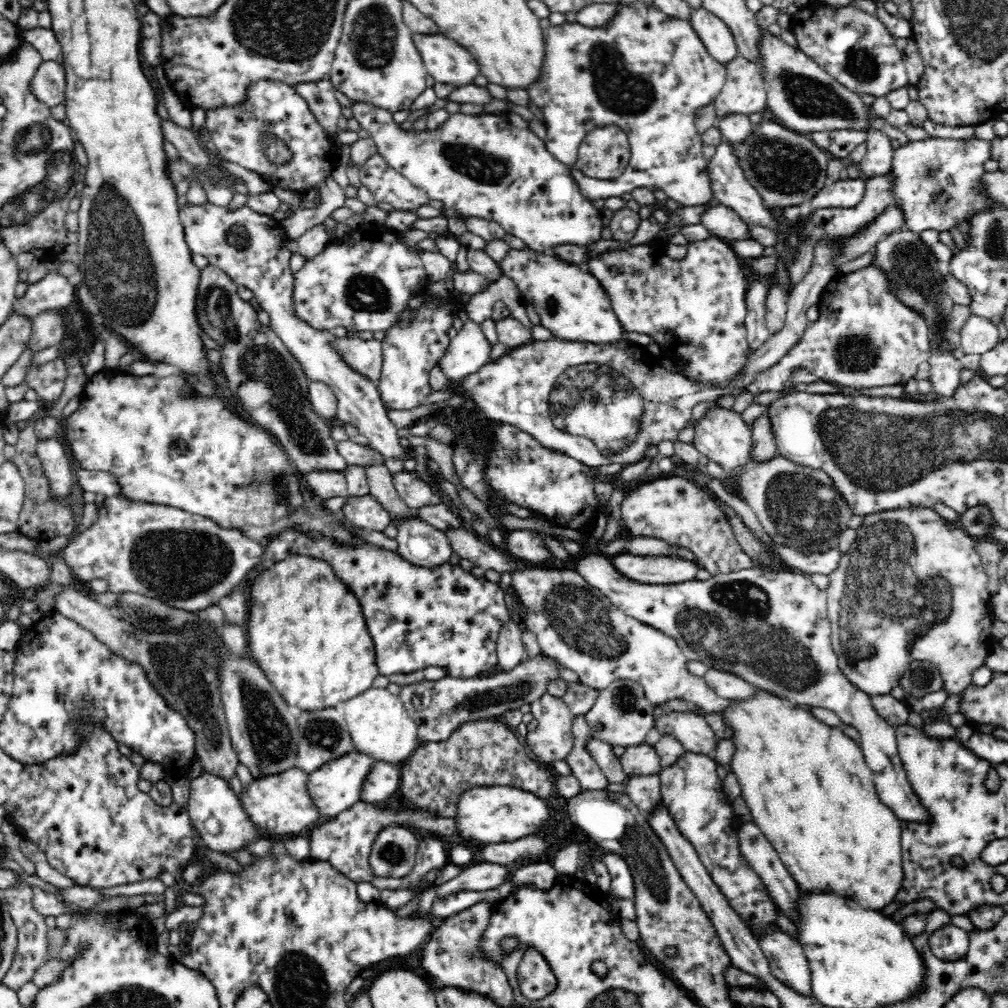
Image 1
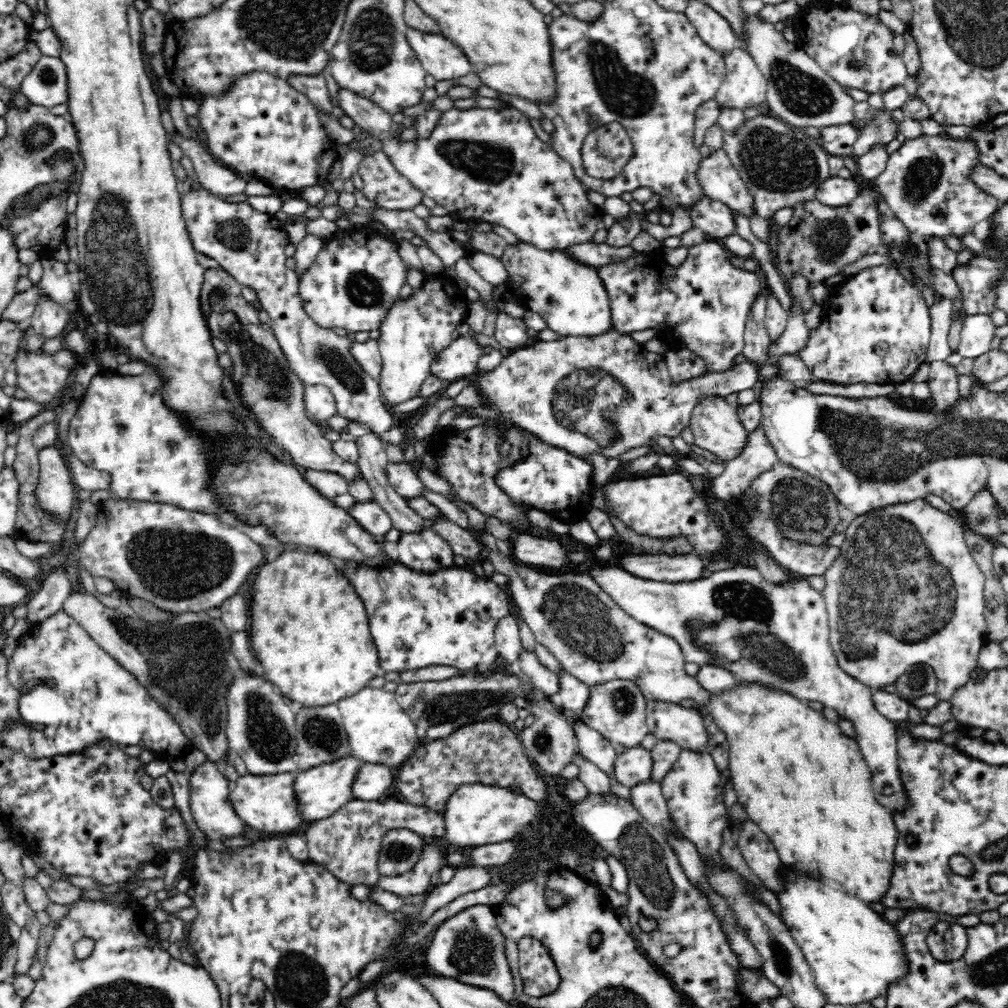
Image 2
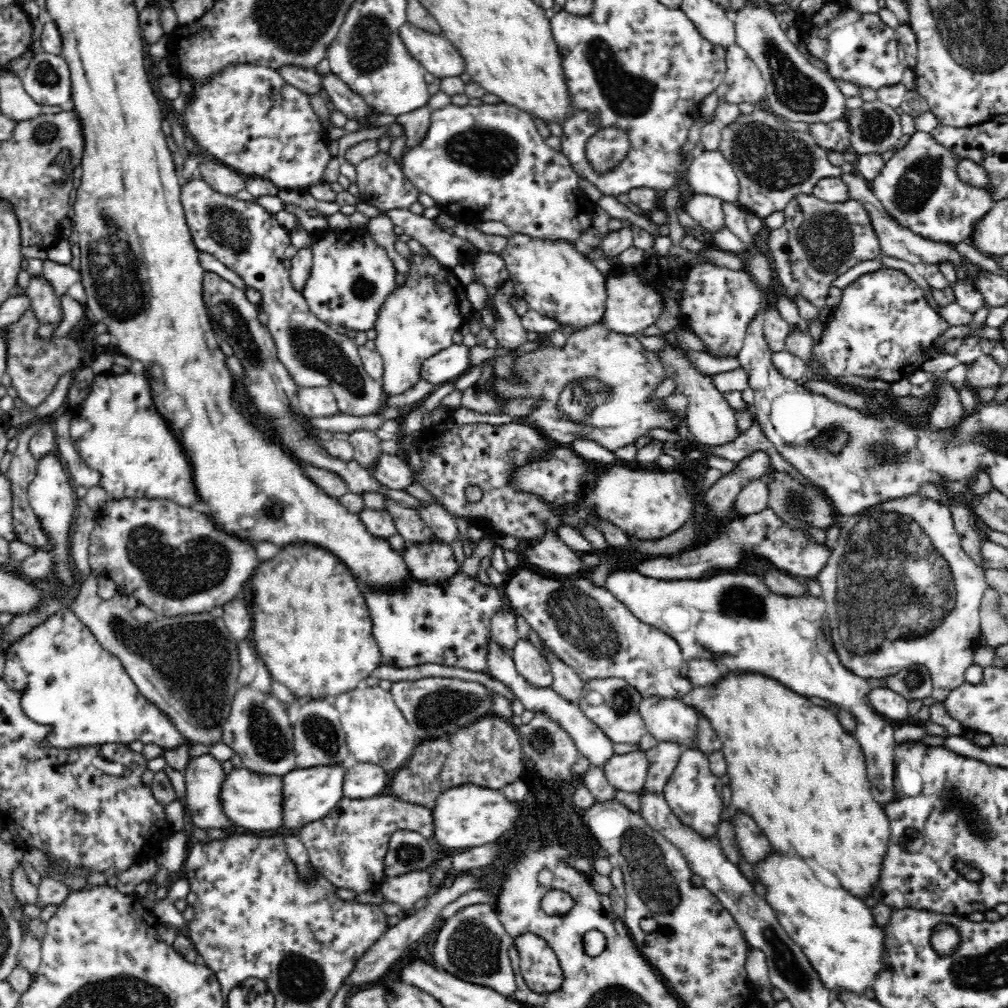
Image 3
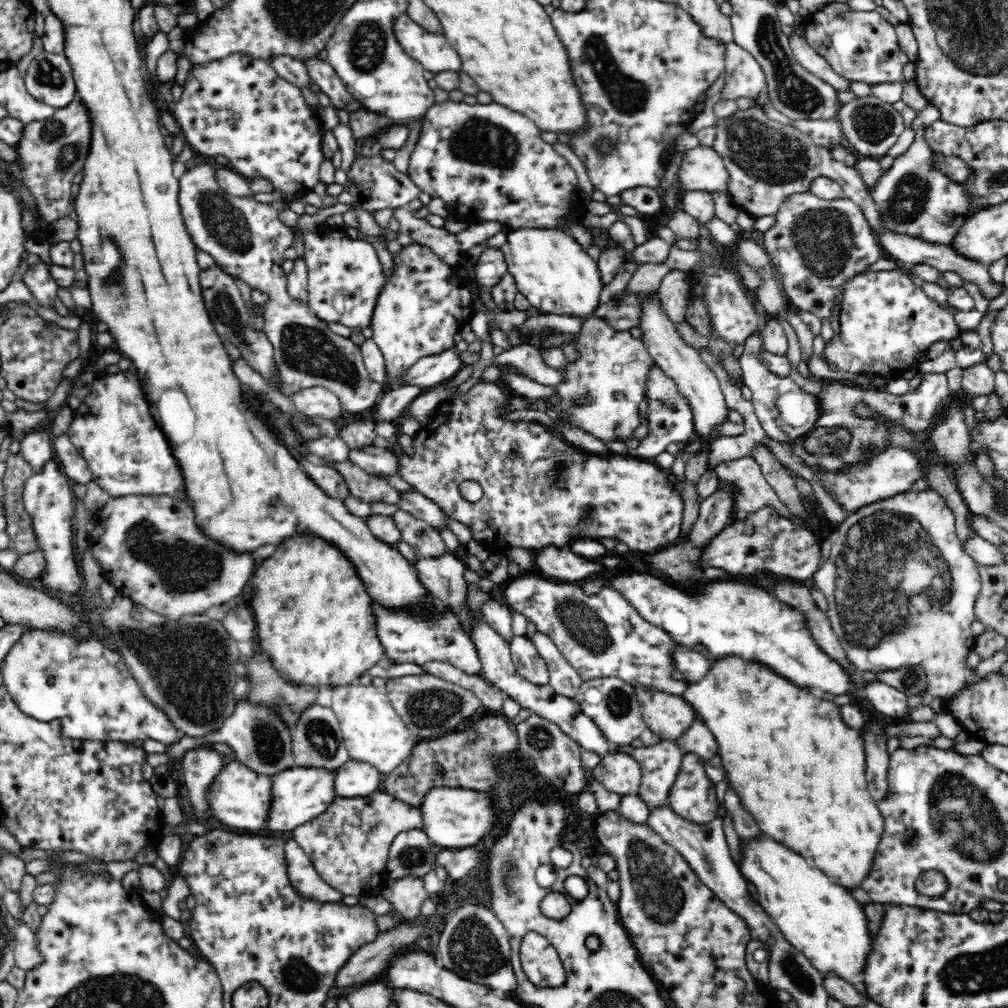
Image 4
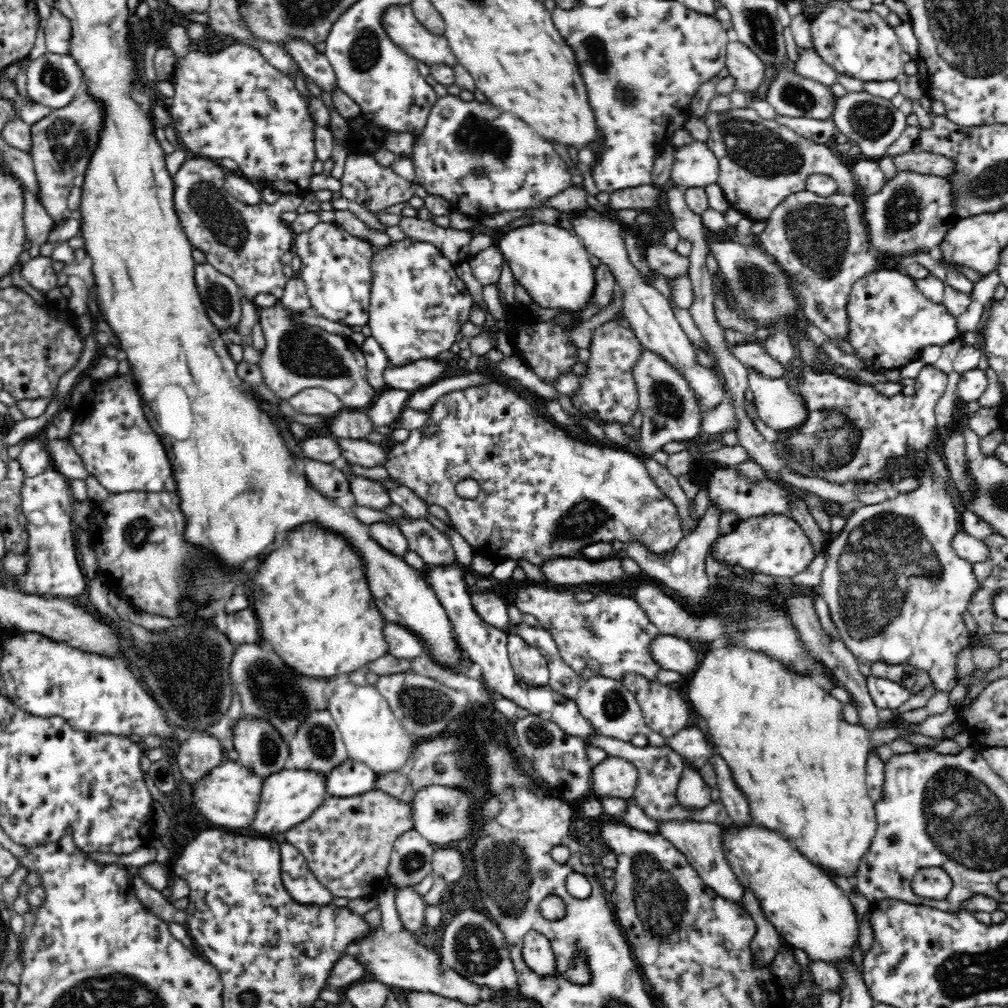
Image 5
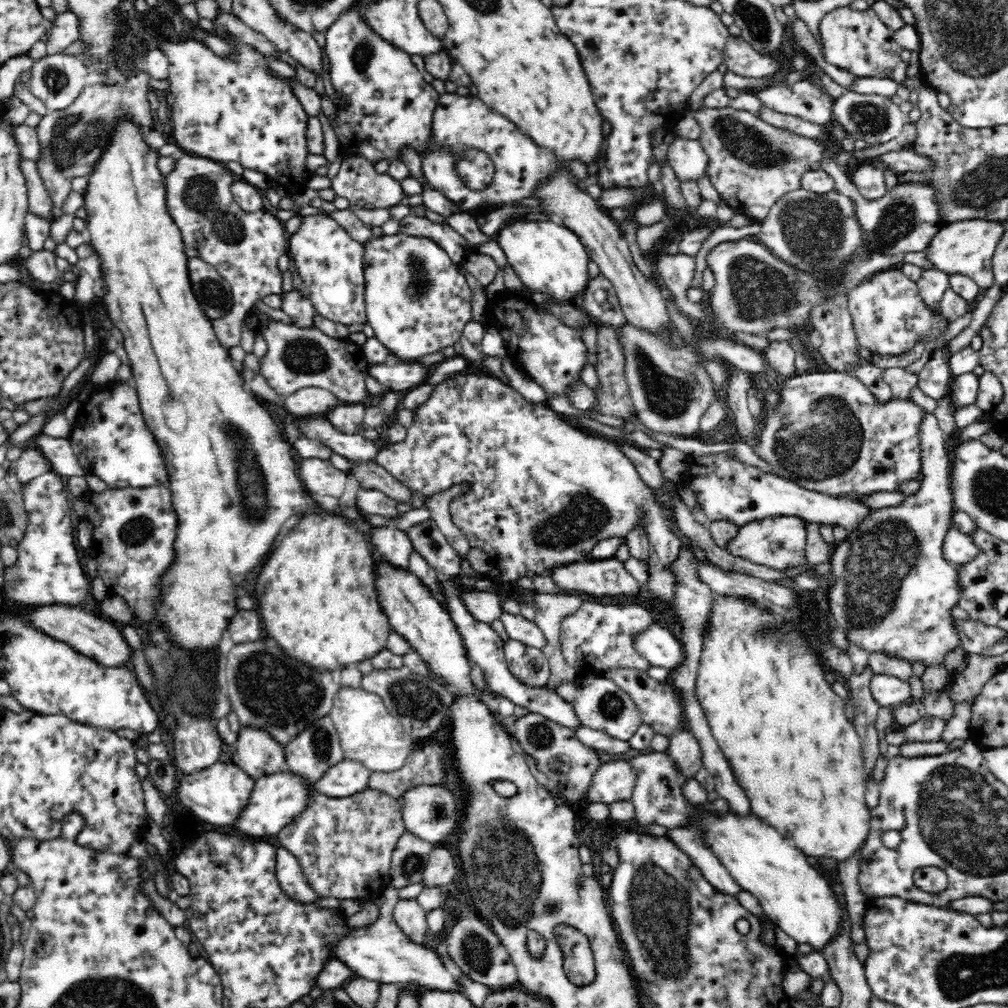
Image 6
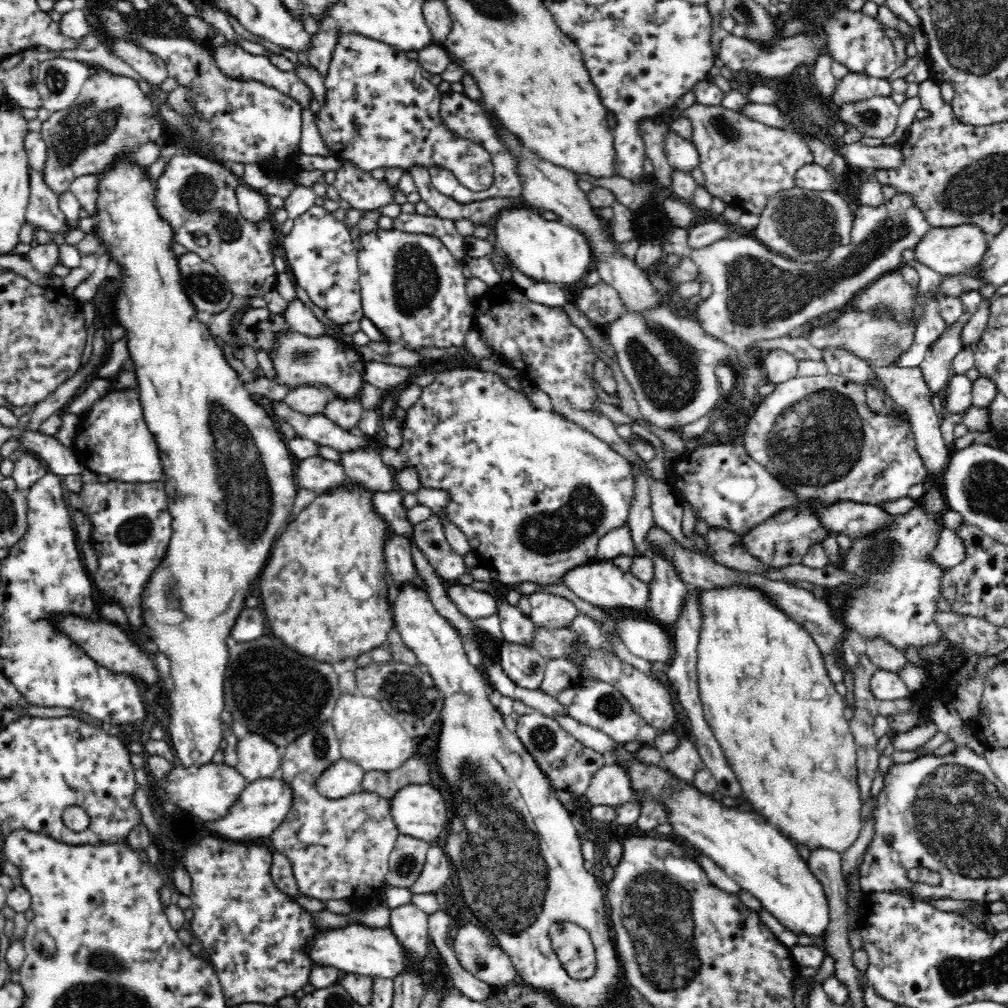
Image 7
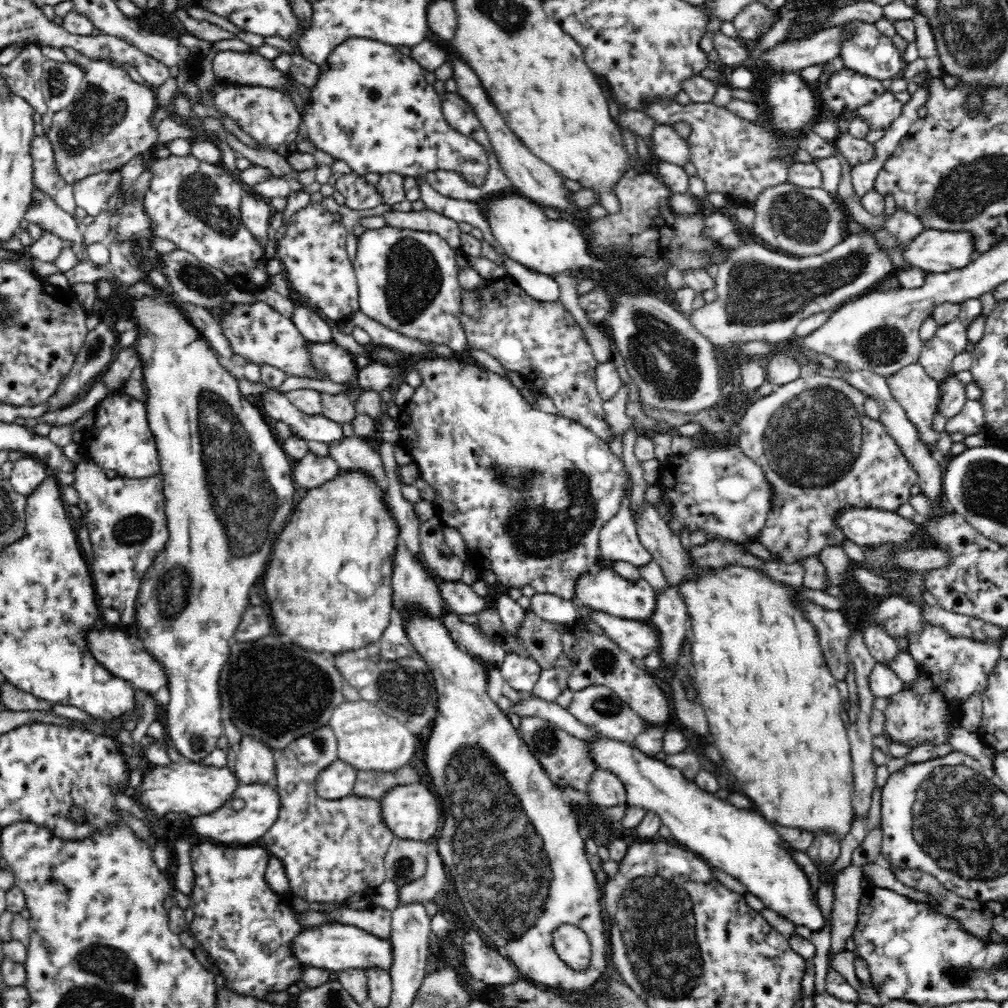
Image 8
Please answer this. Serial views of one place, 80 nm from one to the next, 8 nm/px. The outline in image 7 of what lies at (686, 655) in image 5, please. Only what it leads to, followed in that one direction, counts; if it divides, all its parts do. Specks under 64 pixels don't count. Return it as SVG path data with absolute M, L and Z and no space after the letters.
M620 617L613 622L613 632L630 654L644 658L651 664L662 662L668 665L673 659L674 642L657 623Z

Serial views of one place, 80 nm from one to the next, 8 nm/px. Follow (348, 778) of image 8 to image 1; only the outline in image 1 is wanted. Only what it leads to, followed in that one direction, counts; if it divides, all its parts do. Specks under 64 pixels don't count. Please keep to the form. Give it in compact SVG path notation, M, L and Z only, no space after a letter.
M376 761L376 766L370 770L364 788L362 801L373 805L384 806L396 792L401 790L401 764Z

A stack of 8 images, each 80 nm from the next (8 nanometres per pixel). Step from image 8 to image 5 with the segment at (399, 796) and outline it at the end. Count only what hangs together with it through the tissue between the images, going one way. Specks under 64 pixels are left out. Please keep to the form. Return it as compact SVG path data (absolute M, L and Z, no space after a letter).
M426 786L418 790L412 801L412 828L416 829L426 840L442 848L454 842L463 842L468 838L468 822L474 820L472 814L472 796L468 796L462 789L449 786Z

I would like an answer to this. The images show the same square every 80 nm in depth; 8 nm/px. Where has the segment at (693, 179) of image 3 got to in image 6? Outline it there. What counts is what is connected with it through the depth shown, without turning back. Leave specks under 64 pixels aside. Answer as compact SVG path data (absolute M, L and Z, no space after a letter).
M675 138L667 152L668 164L682 181L696 181L707 176L709 158L698 140Z

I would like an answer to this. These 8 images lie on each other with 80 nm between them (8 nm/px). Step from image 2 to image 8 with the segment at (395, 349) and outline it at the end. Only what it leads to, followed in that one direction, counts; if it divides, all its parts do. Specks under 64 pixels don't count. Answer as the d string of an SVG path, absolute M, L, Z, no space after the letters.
M390 225L366 229L357 236L353 266L359 291L359 311L364 315L408 338L446 345L456 355L465 354L464 331L457 322L462 290L458 282L460 268L454 249L439 234Z

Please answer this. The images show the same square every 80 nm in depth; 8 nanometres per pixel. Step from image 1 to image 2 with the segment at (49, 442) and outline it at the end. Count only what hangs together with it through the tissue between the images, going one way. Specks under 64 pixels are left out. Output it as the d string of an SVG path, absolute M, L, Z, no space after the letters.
M56 444L38 448L39 483L36 496L40 506L60 520L70 518L70 510L77 500L77 487L64 461L60 447Z

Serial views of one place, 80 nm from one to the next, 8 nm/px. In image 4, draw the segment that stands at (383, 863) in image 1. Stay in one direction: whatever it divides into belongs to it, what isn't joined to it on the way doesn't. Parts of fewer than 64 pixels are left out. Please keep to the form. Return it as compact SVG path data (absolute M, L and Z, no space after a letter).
M418 829L396 834L386 866L388 879L424 877L437 862L436 848L429 836Z

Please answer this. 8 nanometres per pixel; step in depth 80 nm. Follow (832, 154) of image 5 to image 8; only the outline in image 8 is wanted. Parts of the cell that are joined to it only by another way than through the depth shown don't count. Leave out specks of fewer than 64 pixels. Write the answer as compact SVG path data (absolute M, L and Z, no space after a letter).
M656 95L639 102L641 111L656 123L672 125L684 120L691 125L692 136L688 137L689 160L696 166L696 174L703 180L708 193L719 192L729 200L752 208L756 195L771 186L787 182L787 168L794 164L790 154L798 148L780 147L777 134L754 121L740 118L723 106L710 101L705 103L679 104L674 99Z

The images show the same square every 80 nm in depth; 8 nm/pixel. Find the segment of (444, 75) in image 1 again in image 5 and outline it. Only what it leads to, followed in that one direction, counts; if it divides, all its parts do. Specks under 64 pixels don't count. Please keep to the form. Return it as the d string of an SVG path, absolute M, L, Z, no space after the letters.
M410 4L396 5L384 10L381 22L392 42L416 61L430 68L454 68L459 65L445 36L424 28L412 13Z

